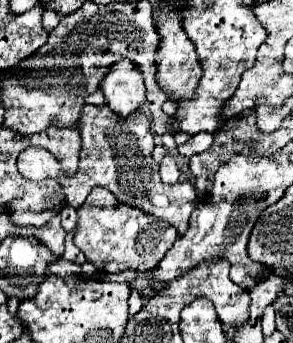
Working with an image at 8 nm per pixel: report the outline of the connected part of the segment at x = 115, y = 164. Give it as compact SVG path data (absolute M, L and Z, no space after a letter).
M84 106L82 118L78 122L82 134L82 152L78 174L68 178L60 170L60 162L50 156L44 148L28 148L18 156L18 170L28 180L44 180L44 178L60 178L66 194L66 202L72 208L80 208L94 186L108 188L118 196L120 202L140 208L146 214L152 214L168 224L172 224L182 236L188 230L190 214L202 202L196 194L196 188L190 182L164 184L158 174L158 164L152 158L154 136L150 132L148 118L138 110L132 118L120 120L118 114L112 114L108 106Z

